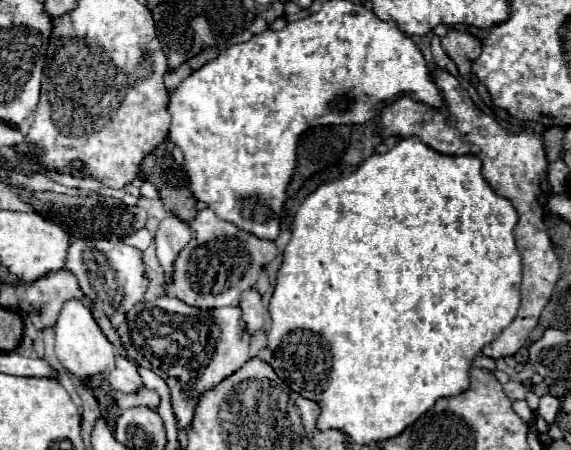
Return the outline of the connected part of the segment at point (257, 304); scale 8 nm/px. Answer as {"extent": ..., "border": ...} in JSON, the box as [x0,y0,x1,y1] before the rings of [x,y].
{"extent":[240,287,264,333],"border":[[[256,287],[248,289],[248,293],[244,293],[244,297],[240,299],[240,307],[244,311],[244,323],[248,327],[250,333],[262,329],[264,325],[264,307],[260,301],[260,293],[256,291]]]}

